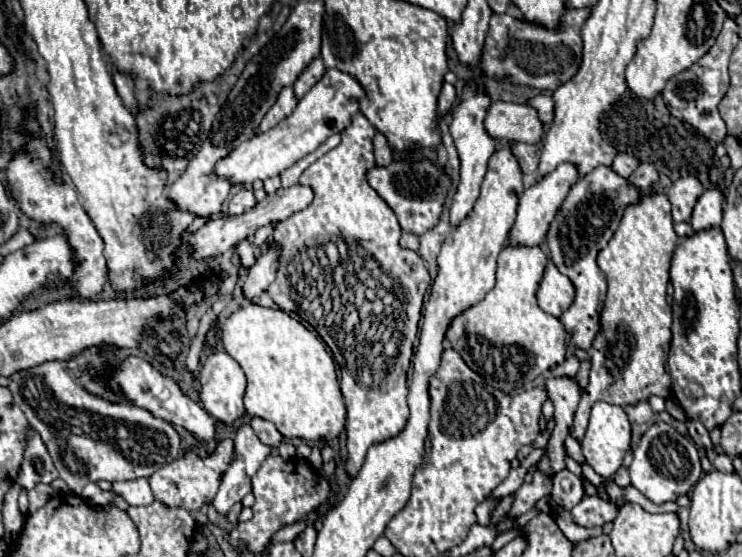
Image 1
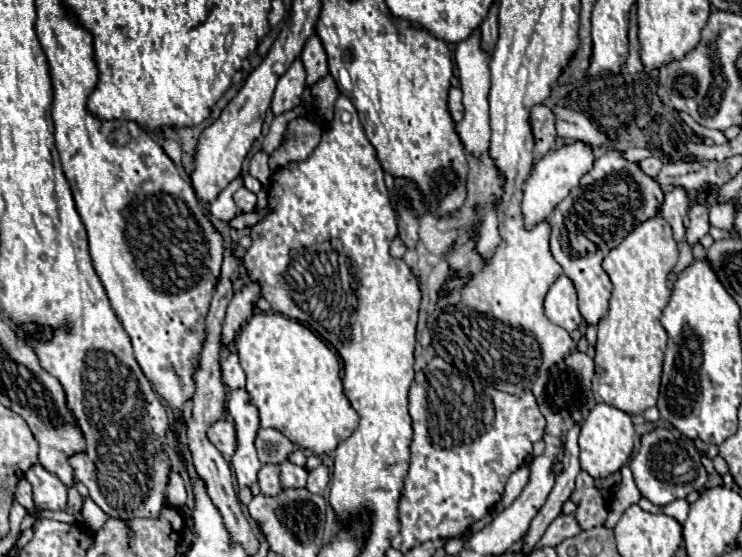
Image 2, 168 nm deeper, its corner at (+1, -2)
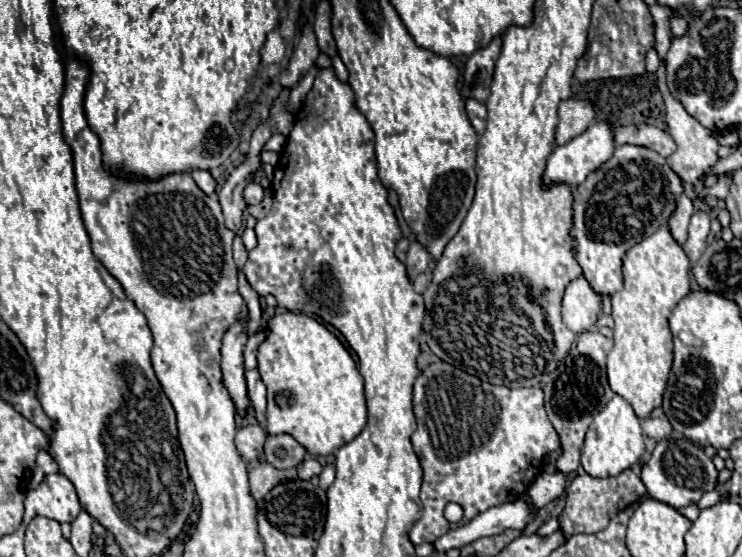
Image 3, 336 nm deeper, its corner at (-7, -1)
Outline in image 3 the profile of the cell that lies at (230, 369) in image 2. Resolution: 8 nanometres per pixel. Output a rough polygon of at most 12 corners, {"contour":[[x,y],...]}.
{"contour":[[268,329],[254,333],[244,349],[246,369],[256,367],[258,345],[268,337]]}

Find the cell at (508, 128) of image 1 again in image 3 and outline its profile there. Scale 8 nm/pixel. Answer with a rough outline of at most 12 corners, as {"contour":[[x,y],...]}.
{"contour":[[588,99],[558,107],[556,143],[564,145],[594,123]]}

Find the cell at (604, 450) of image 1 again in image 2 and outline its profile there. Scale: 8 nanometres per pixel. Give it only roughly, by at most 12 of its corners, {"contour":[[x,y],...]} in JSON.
{"contour":[[596,404],[580,430],[580,466],[618,472],[636,436],[626,412]]}

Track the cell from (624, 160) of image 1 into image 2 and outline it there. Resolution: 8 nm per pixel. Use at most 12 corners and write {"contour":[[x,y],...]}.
{"contour":[[644,158],[638,162],[648,176],[662,168],[658,158]]}

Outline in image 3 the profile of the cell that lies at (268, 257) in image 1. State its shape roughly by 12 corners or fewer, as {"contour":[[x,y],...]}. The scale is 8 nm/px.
{"contour":[[244,323],[222,341],[222,375],[236,411],[250,409],[244,379]]}

